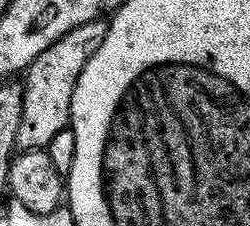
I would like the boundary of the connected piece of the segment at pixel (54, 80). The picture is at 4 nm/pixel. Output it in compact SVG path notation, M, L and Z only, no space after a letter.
M104 18L87 21L87 25L71 29L71 33L63 33L63 37L55 41L55 45L47 45L47 49L43 49L43 53L39 53L39 57L29 63L23 75L23 113L19 117L17 134L17 147L21 151L48 148L55 133L70 126L71 97L75 93L79 73L83 73L87 61L91 61L99 45L103 45L108 28L108 22Z

